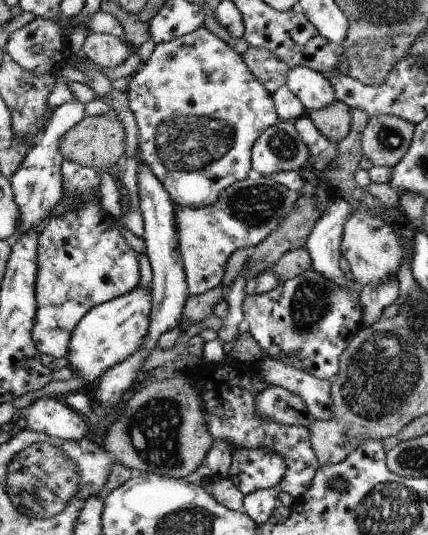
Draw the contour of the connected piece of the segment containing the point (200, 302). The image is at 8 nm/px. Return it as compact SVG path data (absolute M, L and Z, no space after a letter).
M221 284L205 293L190 295L186 299L182 311L182 316L185 317L185 319L183 319L183 323L179 325L179 335L190 325L199 323L202 319L205 319L205 317L213 315L214 307L220 301L226 299L229 291L231 291L231 287L225 287L225 285Z

